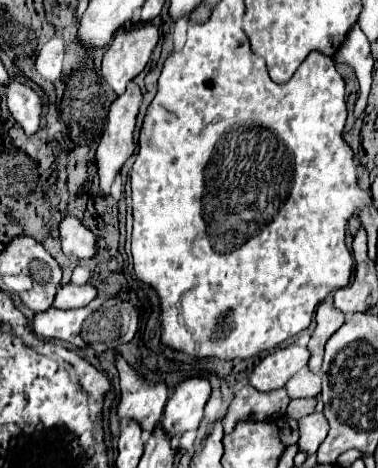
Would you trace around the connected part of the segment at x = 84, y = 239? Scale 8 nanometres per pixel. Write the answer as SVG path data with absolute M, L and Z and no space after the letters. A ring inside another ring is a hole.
M65 217L59 223L59 237L61 237L61 249L65 255L75 255L79 259L89 259L95 255L95 241L97 237L81 225L75 217Z

